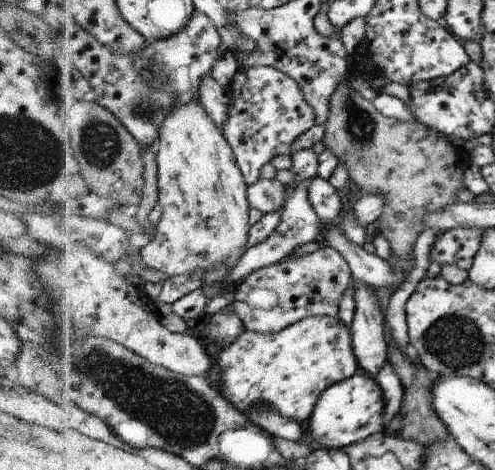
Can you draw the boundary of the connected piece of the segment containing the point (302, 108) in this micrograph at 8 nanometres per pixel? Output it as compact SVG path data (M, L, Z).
M253 66L247 70L239 69L230 85L230 90L234 95L234 103L229 121L223 127L224 132L236 151L238 162L249 185L256 184L261 179L263 167L271 163L277 155L290 156L293 153L293 143L303 133L307 133L313 125L316 125L315 109L308 102L303 85L293 79L288 72L275 66Z

